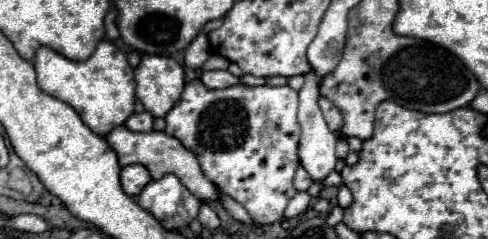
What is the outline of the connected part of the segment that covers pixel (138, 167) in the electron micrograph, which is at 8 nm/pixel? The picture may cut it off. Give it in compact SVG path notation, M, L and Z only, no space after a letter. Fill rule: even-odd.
M132 164L132 166L124 166L120 172L120 182L122 182L122 190L128 196L138 196L142 192L142 188L150 182L150 172L142 166L142 164Z

